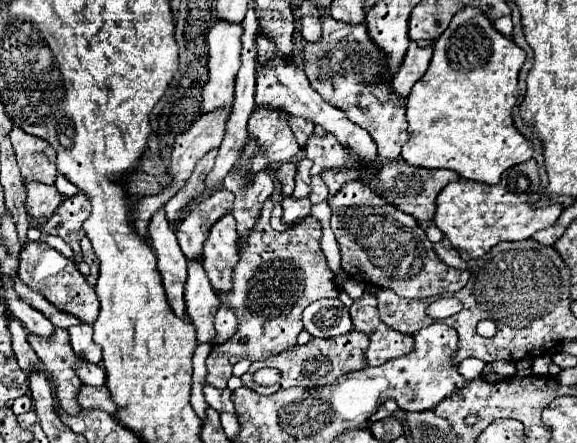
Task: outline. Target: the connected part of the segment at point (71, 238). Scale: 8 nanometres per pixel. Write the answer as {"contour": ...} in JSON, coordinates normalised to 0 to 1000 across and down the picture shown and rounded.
{"contour":[[[118,445],[104,458],[97,481],[73,508],[73,521],[104,530],[139,580],[139,544],[146,535],[142,503],[156,485],[156,454],[149,445]]]}

